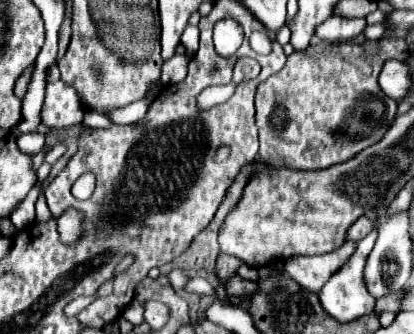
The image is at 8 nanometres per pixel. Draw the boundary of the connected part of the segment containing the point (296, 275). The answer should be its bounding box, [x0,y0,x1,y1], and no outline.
[285,241,355,293]

